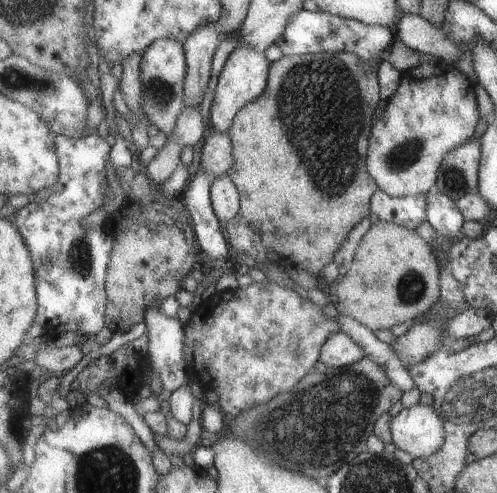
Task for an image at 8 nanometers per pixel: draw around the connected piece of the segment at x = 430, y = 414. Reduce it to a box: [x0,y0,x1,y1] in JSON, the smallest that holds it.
[391,403,446,458]

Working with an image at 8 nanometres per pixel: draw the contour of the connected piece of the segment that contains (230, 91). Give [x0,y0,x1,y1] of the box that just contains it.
[210,46,271,132]

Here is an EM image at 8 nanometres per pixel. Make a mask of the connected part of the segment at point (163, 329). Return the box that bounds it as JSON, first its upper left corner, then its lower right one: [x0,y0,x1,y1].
[145,302,189,392]

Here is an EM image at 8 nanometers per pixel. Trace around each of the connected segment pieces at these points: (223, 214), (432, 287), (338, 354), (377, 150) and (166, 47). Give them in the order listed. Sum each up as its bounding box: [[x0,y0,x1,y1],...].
[[211,174,239,224],[336,219,441,331],[321,332,367,369],[368,60,481,196],[140,38,188,136]]

